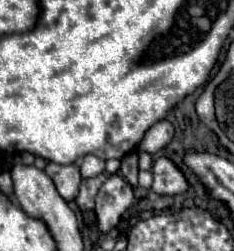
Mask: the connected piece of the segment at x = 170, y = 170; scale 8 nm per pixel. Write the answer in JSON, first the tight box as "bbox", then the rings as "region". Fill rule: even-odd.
{"bbox":[152,158,188,196],"region":[[[158,158],[152,165],[153,182],[152,190],[162,196],[174,196],[188,190],[188,182],[184,174],[166,158]]]}

